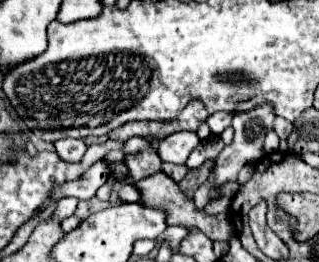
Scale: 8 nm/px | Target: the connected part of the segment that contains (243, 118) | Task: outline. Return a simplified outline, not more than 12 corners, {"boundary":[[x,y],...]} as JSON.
{"boundary":[[273,105],[233,115],[237,129],[217,157],[217,185],[265,155]]}

